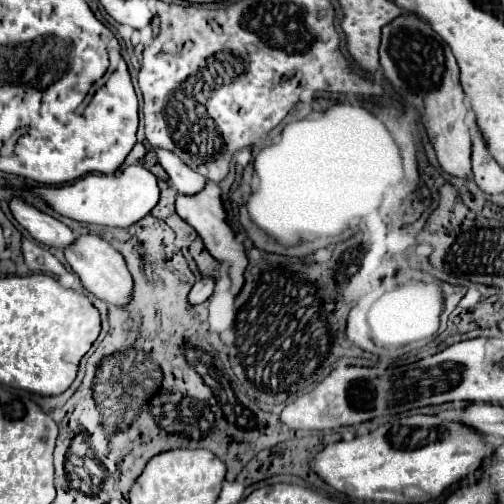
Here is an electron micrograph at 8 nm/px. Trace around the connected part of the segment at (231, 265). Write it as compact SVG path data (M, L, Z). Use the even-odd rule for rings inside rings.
M212 181L206 183L206 187L198 193L198 195L178 195L176 197L176 211L178 215L190 225L196 229L198 237L202 239L206 251L220 263L226 267L226 275L230 277L230 293L232 297L236 297L244 285L244 269L246 269L246 249L244 249L244 243L236 237L236 231L232 229L232 225L226 223L226 209L224 209L224 203L222 203L222 197L220 197L220 187Z

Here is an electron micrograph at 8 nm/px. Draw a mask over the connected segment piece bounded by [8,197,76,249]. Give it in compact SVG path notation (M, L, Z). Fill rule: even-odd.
M12 197L10 203L10 213L14 215L14 219L40 243L44 245L52 245L58 249L64 249L66 245L70 245L76 237L70 231L68 225L64 225L62 221L58 221L52 215L42 213L40 209L36 209L34 205L30 205L28 201L20 199L20 197Z

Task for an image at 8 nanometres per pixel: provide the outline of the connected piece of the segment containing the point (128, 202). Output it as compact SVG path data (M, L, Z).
M130 165L112 175L100 175L100 173L86 175L60 189L36 187L36 193L44 201L48 201L48 205L54 207L60 215L66 215L70 219L108 227L130 227L152 211L152 207L158 203L160 187L158 179L146 167Z

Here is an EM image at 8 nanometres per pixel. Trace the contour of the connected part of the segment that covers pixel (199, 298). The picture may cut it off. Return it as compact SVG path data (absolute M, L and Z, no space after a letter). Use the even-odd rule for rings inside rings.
M200 275L200 277L196 279L196 283L194 283L194 287L192 287L190 295L188 295L188 301L190 301L192 305L204 303L204 301L206 301L206 299L212 295L212 291L214 291L214 285L216 285L214 277Z

